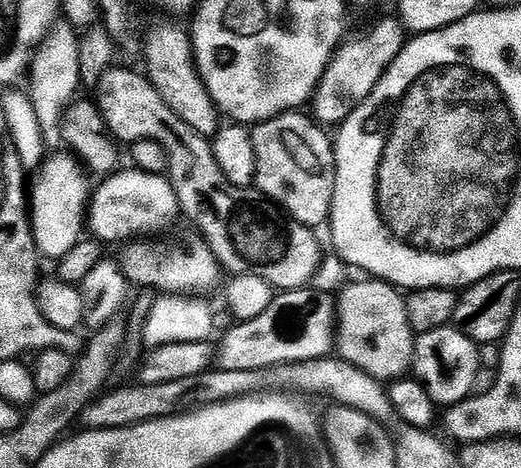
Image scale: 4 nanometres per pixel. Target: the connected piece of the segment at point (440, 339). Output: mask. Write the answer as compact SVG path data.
M453 325L432 329L432 333L424 333L414 340L413 378L422 383L424 389L428 389L428 397L432 397L439 408L454 407L475 394L478 370L482 367L478 351L479 344L473 343L463 331Z

